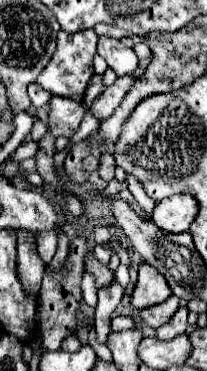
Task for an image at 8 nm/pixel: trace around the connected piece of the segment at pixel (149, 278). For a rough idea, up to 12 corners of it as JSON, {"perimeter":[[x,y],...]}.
{"perimeter":[[139,263],[139,279],[131,295],[135,309],[171,297],[165,277]]}

